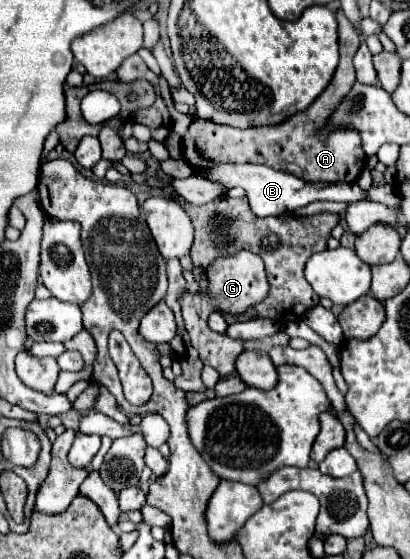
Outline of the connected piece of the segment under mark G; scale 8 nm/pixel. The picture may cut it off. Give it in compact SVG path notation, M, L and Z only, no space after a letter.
M242 249L234 255L224 255L224 257L214 259L214 263L210 265L210 269L206 273L206 279L208 279L208 289L206 291L190 293L186 289L182 293L182 297L180 297L182 317L184 317L184 323L186 323L186 331L192 339L192 347L198 351L202 363L214 367L220 373L220 377L228 377L236 371L234 361L244 351L244 341L232 339L226 333L212 331L208 327L208 317L214 311L230 311L230 313L238 315L238 313L246 311L248 307L252 307L254 303L262 301L266 297L266 291L268 291L264 263L258 255Z

